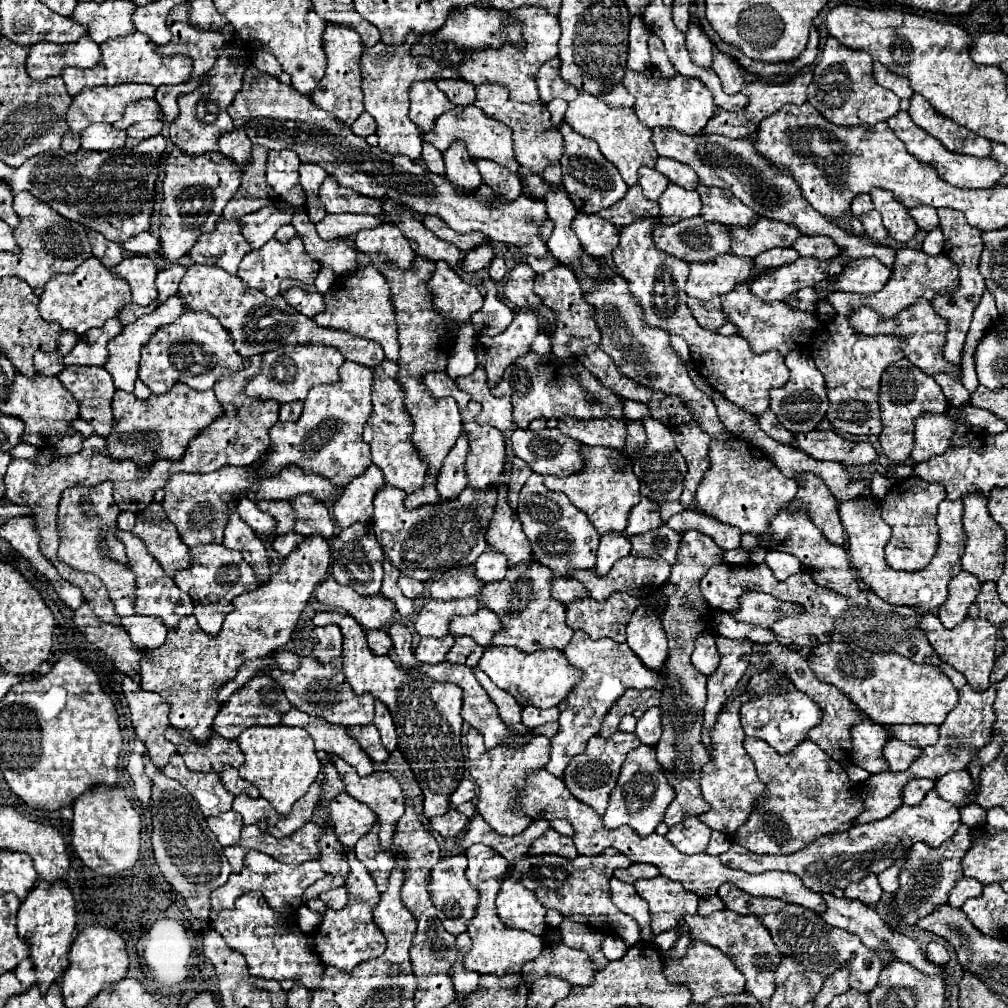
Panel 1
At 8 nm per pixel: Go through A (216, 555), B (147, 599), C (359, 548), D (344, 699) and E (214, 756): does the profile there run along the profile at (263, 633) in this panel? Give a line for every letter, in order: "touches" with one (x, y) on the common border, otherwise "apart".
A: touches (224, 617)
B: touches (179, 621)
C: touches (330, 558)
D: touches (236, 675)
E: touches (191, 732)

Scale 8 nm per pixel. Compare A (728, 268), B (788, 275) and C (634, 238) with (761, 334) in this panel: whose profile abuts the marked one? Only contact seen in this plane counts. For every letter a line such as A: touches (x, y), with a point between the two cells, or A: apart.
A: touches (734, 289)
B: touches (762, 299)
C: touches (760, 352)

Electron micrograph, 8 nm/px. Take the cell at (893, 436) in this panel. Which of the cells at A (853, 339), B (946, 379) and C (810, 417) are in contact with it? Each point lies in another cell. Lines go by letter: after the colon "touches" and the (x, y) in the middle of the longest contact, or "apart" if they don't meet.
A: touches (879, 393)
B: touches (941, 390)
C: apart

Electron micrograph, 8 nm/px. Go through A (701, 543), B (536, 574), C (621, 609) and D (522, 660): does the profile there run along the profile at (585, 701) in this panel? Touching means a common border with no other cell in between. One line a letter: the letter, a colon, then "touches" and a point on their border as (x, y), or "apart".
A: touches (665, 678)
B: touches (569, 640)
C: touches (600, 637)
D: touches (578, 683)

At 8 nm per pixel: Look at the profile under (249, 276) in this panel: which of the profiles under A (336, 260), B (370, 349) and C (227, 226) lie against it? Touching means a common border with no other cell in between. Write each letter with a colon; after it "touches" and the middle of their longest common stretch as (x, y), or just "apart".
A: touches (307, 252)
B: touches (255, 288)
C: touches (241, 260)

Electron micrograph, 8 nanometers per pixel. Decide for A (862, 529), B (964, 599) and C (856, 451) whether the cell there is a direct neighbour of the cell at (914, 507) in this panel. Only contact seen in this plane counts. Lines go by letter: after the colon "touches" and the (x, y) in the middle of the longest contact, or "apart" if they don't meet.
A: touches (891, 534)
B: apart
C: apart

